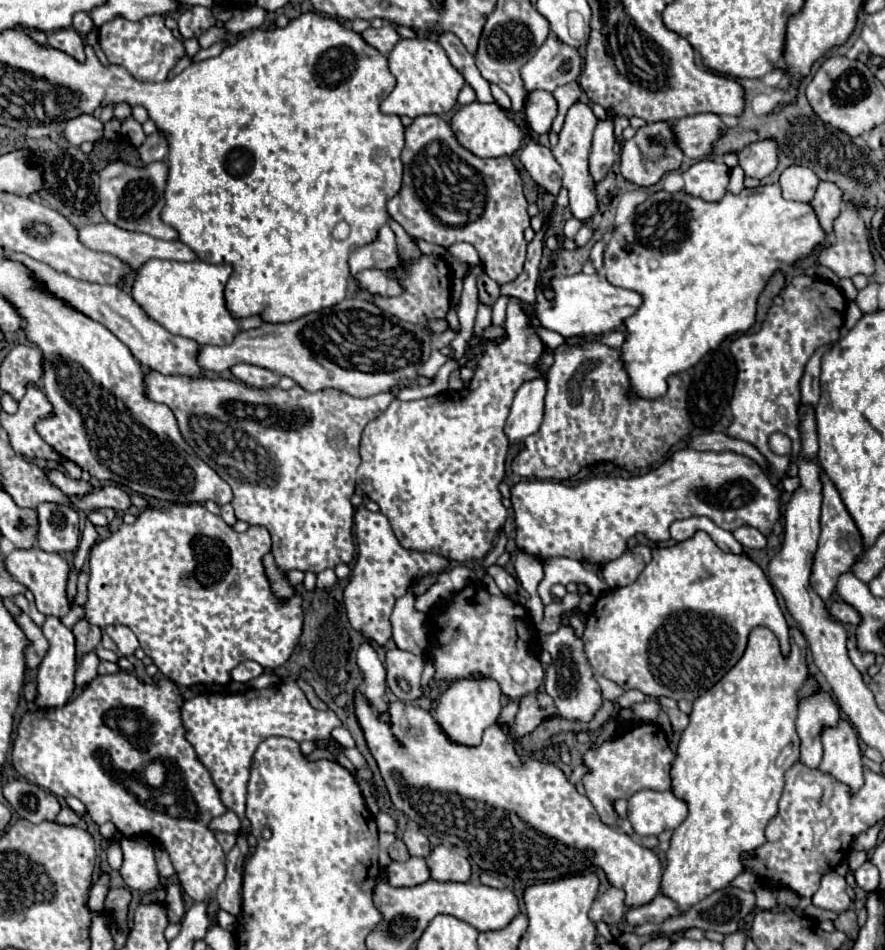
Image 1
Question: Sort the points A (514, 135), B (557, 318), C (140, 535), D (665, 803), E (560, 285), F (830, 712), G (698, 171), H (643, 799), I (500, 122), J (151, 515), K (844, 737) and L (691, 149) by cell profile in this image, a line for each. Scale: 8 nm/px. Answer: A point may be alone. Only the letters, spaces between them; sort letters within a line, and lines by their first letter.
A I
B E
C J
D H
F
G
K
L

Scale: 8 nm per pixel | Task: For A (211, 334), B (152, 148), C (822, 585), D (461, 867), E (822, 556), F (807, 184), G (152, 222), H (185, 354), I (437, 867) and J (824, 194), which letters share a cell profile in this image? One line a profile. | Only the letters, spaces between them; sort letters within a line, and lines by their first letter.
A
B
C E
D I
F
G
H
J

